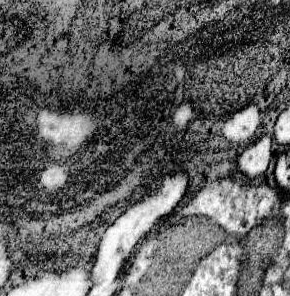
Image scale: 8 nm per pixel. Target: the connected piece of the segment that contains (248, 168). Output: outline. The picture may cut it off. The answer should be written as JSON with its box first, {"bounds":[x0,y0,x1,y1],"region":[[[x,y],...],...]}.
{"bounds":[238,135,272,177],"region":[[[262,135],[256,143],[246,147],[242,155],[238,157],[238,167],[246,177],[258,177],[268,169],[270,157],[272,157],[272,137]]]}

